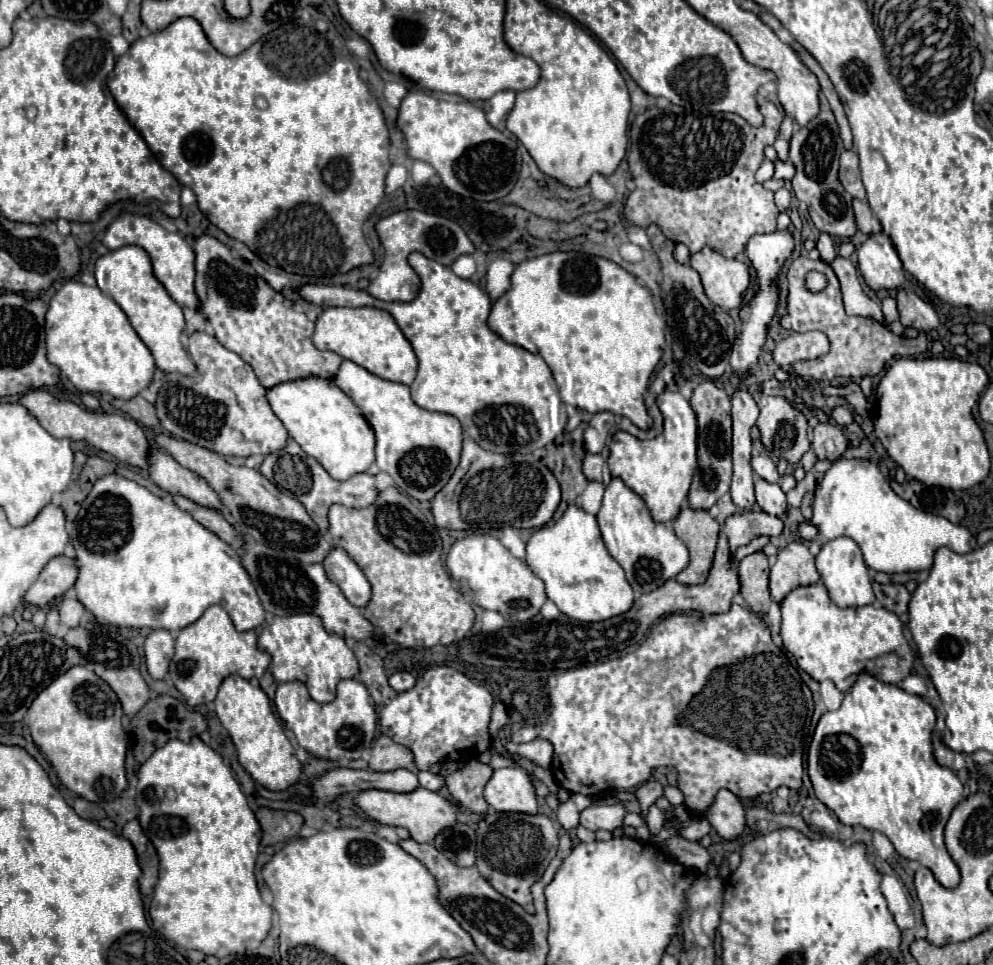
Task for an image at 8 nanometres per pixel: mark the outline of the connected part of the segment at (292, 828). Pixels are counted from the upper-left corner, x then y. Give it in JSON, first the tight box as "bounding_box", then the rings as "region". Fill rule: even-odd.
{"bounding_box":[256,808,304,846],"region":[[[258,808],[256,818],[262,826],[262,846],[286,842],[294,836],[298,836],[300,826],[304,818],[296,812],[284,812],[284,810],[272,810],[272,808]]]}

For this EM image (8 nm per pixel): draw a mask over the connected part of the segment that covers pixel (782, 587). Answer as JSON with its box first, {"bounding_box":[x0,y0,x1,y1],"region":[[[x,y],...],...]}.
{"bounding_box":[770,542,820,604],"region":[[[790,542],[778,552],[776,564],[770,568],[770,596],[774,602],[780,604],[794,588],[816,582],[820,582],[820,574],[808,546],[802,542]]]}

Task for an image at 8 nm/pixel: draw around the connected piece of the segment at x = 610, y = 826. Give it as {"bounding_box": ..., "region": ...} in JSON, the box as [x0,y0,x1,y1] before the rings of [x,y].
{"bounding_box":[580,804,626,830],"region":[[[592,804],[580,814],[580,824],[588,830],[616,830],[622,826],[626,808],[622,804]]]}

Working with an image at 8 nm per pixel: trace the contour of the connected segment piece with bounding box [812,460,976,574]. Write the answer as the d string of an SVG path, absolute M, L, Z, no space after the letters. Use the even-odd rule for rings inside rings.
M838 460L834 466L824 474L822 482L816 486L816 498L814 498L814 516L812 524L818 528L818 532L826 540L834 540L838 536L848 536L856 540L864 554L864 562L868 568L874 568L878 572L920 572L920 570L930 570L934 552L940 546L948 546L956 554L966 554L976 548L976 538L968 532L968 528L960 524L952 524L950 520L928 514L924 510L914 508L910 502L900 498L872 460Z

